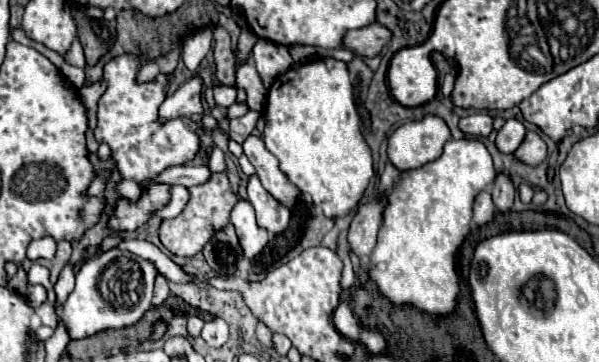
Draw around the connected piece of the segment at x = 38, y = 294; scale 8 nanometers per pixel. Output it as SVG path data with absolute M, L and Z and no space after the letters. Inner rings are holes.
M29 285L27 293L25 293L25 301L27 301L27 305L31 305L31 307L39 307L45 299L47 299L45 287L41 287L41 285Z

